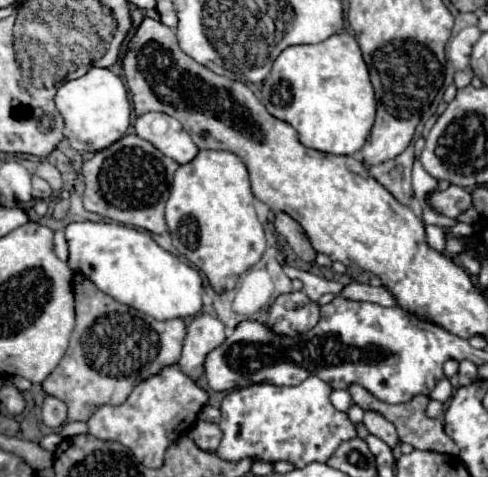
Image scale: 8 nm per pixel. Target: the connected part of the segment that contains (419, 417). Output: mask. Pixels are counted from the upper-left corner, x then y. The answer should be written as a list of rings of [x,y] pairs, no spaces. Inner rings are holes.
[[[352,384],[352,386],[348,388],[348,392],[350,392],[350,396],[352,396],[352,402],[358,404],[362,410],[374,410],[374,412],[382,414],[386,420],[390,420],[390,422],[396,426],[398,436],[400,436],[402,442],[408,442],[408,444],[412,444],[414,448],[420,448],[420,450],[432,450],[432,452],[442,452],[442,454],[458,456],[460,450],[458,450],[458,446],[454,444],[454,440],[444,432],[442,420],[440,420],[440,418],[430,420],[430,418],[426,416],[426,406],[428,406],[428,402],[430,402],[428,396],[414,396],[410,402],[392,406],[392,404],[386,404],[386,402],[378,402],[378,398],[374,398],[368,390],[364,390],[364,388],[358,386],[358,384]]]

